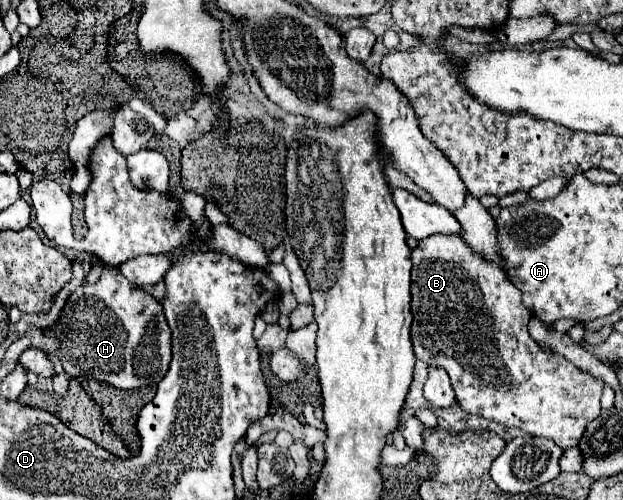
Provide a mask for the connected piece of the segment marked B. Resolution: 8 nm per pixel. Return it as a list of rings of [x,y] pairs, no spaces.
[[[431,235],[431,237],[427,237],[427,239],[419,241],[419,245],[413,249],[411,259],[413,259],[413,269],[411,269],[411,313],[413,313],[411,343],[413,343],[413,349],[415,349],[415,357],[425,361],[429,367],[443,367],[449,373],[451,385],[453,385],[455,395],[457,395],[457,403],[461,405],[463,411],[467,411],[471,415],[481,415],[485,419],[493,419],[493,421],[497,421],[505,427],[523,429],[525,433],[531,433],[531,435],[537,435],[537,437],[549,437],[563,449],[577,447],[579,439],[585,433],[587,423],[591,423],[601,413],[599,399],[601,399],[603,381],[599,377],[589,377],[589,373],[577,369],[565,357],[561,357],[557,353],[545,353],[545,351],[539,349],[539,345],[535,345],[533,337],[527,331],[527,321],[531,319],[531,313],[521,305],[521,291],[507,279],[505,273],[501,273],[497,263],[481,259],[481,253],[473,251],[459,235]]]

